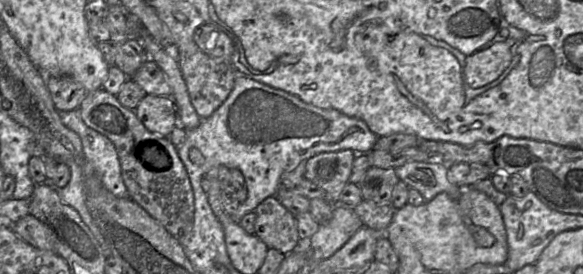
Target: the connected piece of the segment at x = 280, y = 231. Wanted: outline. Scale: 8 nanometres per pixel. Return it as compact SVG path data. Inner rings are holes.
M275 196L262 201L254 212L256 215L254 234L268 248L276 249L284 254L293 252L300 239L295 215Z

